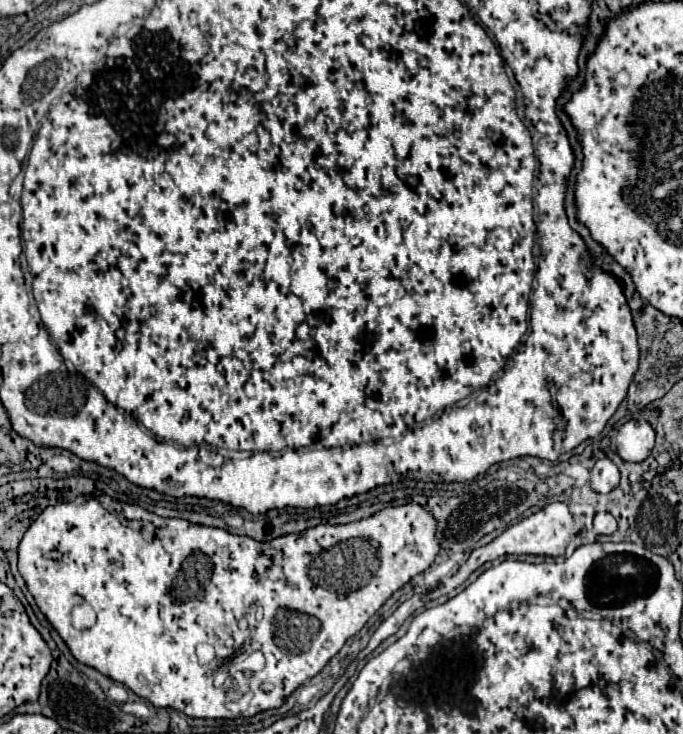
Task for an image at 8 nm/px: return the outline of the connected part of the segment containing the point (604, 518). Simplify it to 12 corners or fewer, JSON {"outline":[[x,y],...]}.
{"outline":[[596,513],[594,533],[612,535],[616,519],[610,513]]}

